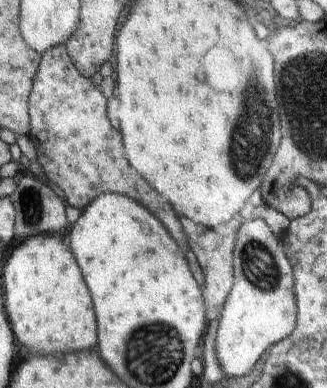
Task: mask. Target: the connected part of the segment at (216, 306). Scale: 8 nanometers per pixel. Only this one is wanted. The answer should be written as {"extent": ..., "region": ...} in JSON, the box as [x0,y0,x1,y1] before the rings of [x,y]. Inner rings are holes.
{"extent":[180,215,247,319],"region":[[[241,215],[216,229],[204,227],[204,225],[198,225],[194,221],[190,221],[188,217],[180,217],[184,229],[186,229],[186,235],[188,235],[189,249],[196,255],[200,266],[203,268],[204,277],[206,277],[206,287],[204,287],[204,299],[208,299],[208,311],[216,314],[216,319],[222,317],[222,312],[226,307],[226,299],[228,299],[228,293],[232,291],[234,287],[234,255],[236,246],[236,237],[238,237],[238,231],[242,227],[242,223],[247,217]]]}

